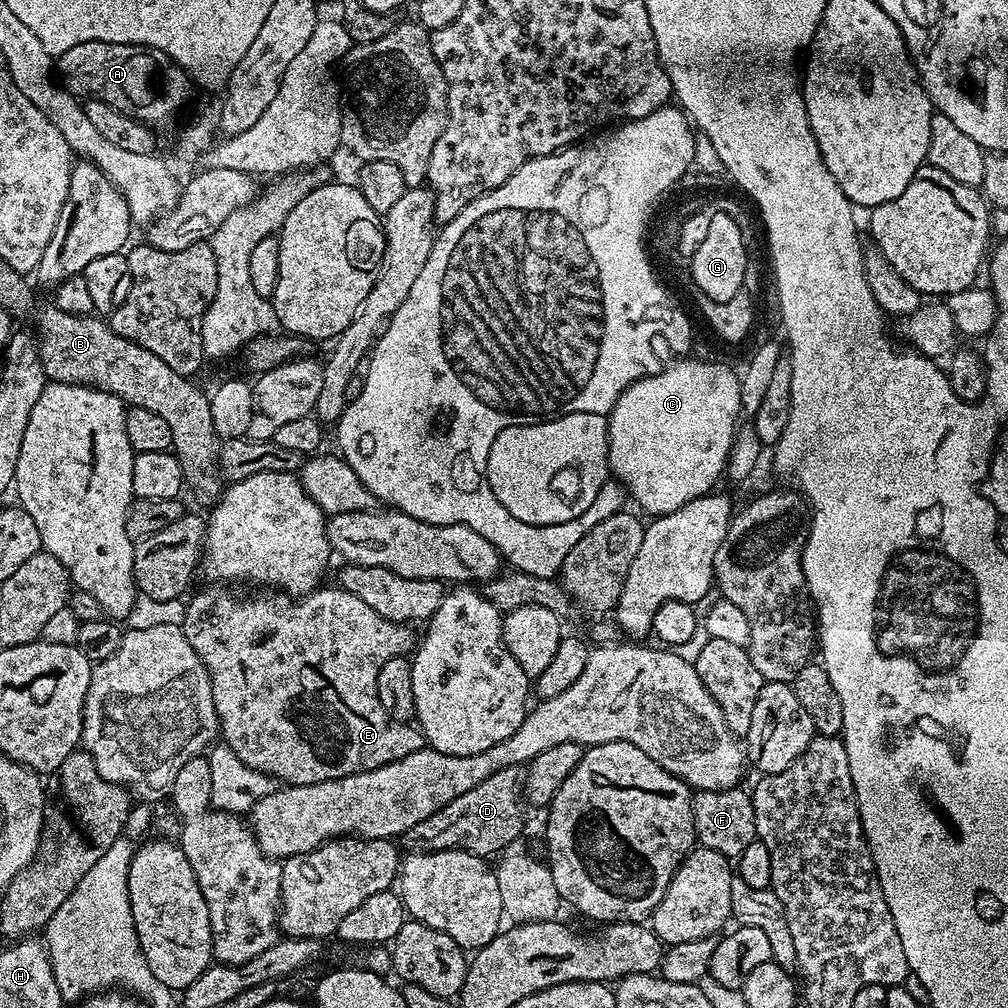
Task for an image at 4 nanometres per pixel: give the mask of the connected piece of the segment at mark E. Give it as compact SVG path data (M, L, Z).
M320 586L315 592L309 592L308 595L299 598L289 598L284 594L231 596L224 589L227 587L208 587L212 588L198 593L192 601L187 601L182 625L184 637L186 642L190 642L190 646L194 646L194 654L198 654L198 658L208 667L208 676L212 680L212 697L216 707L218 729L220 728L221 734L224 735L221 736L223 743L227 744L230 750L234 750L234 754L238 754L238 758L242 758L242 762L246 762L246 766L264 772L271 776L273 781L283 782L288 786L317 784L381 768L394 763L395 760L406 758L425 747L424 734L419 727L403 720L395 720L386 710L386 706L382 706L376 689L378 670L382 670L384 663L390 658L413 651L414 639L412 640L411 627L408 624L399 624L393 620L382 618L382 614L378 614L378 610L370 610L370 606L366 606L366 602L362 602L362 598L358 598L358 594L350 594L345 588L339 586L333 586L333 588Z

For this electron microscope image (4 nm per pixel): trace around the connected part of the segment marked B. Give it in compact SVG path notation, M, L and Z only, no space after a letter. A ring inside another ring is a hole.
M55 306L40 316L40 332L38 331L38 347L40 349L40 366L45 377L57 384L84 384L88 388L100 388L124 401L125 405L133 408L154 410L170 426L172 435L171 451L179 458L184 471L184 482L187 491L196 495L196 500L205 506L211 505L222 491L222 477L215 463L207 464L200 456L208 456L217 451L218 437L210 422L209 393L192 385L193 381L187 376L180 376L158 354L150 354L142 346L122 338L103 319L95 315L74 316L58 310Z

